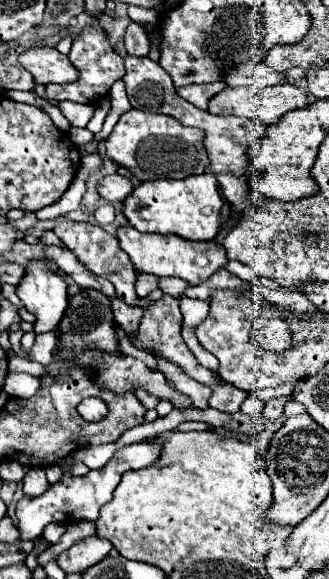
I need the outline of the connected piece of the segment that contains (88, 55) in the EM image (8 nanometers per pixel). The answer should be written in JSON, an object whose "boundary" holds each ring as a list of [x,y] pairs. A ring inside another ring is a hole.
{"boundary":[[[84,29],[72,45],[70,57],[72,57],[72,65],[78,67],[80,75],[76,81],[72,83],[64,83],[64,85],[56,85],[56,83],[48,83],[46,85],[46,97],[50,101],[76,101],[76,103],[96,103],[102,97],[108,95],[110,87],[114,81],[122,79],[126,69],[124,69],[124,59],[110,47],[108,41],[108,33],[104,29]]]}

